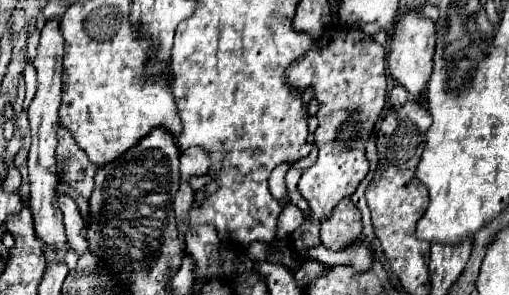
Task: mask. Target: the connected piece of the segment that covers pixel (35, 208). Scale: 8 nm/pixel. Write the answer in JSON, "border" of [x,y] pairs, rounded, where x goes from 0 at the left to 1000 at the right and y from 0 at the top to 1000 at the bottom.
{"border":[[[98,58],[83,98],[83,125],[75,146],[71,200],[63,207],[71,247],[75,247],[75,308],[55,363],[55,410],[63,437],[63,498],[55,525],[55,580],[59,580],[59,715],[71,763],[71,797],[98,824],[106,844],[122,844],[130,824],[130,783],[122,749],[122,715],[110,702],[110,627],[114,627],[114,586],[106,580],[110,553],[110,478],[114,478],[114,363],[118,363],[118,322],[122,322],[122,173],[126,173],[126,132],[114,98],[118,58]]]}

